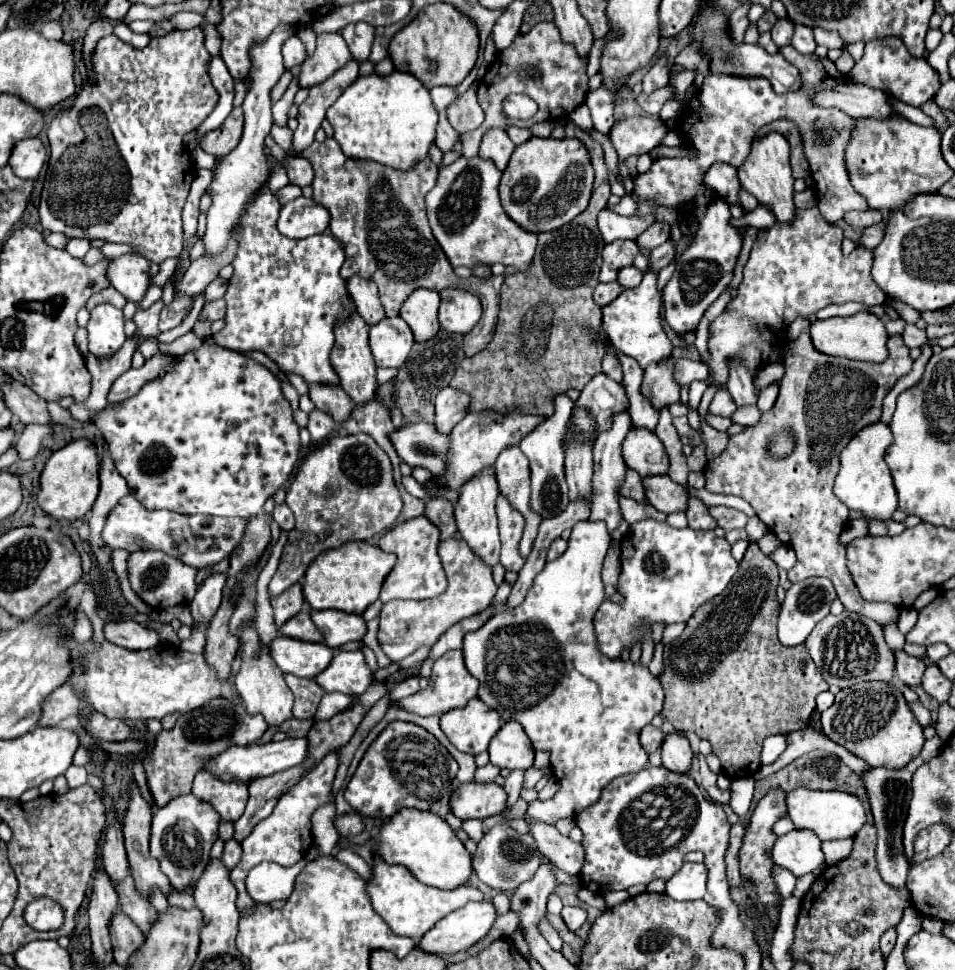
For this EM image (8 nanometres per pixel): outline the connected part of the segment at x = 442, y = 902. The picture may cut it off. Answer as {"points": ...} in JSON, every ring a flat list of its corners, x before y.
{"points":[[378,856,374,860,376,860,372,866,374,878,368,882,368,896,372,900,374,910,386,920,386,924,398,936,408,936,418,942,438,920,442,920,452,910,458,910,472,900,482,900,482,892,476,888,458,886,454,890,438,890,416,880,404,866,386,864]]}

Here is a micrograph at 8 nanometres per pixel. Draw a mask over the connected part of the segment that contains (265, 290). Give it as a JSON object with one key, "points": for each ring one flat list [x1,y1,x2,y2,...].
{"points":[[264,190,250,208,246,208,242,216,242,240,240,248,236,252,236,258,232,260,234,274,228,280,226,290,226,318,224,328,216,334,212,334,212,340,220,346,238,350,238,352,252,352,260,350,264,352,272,362,276,362,278,370,282,374,298,374,306,382,312,384,340,384,338,374,334,372,334,366,330,364,330,352,334,348,334,328,342,322,346,322,354,312,356,304,348,296,346,282,340,276,340,268,344,264,344,248,340,246,334,236,318,234,302,240,290,240,286,236,280,236,276,230,276,220,280,212,278,198]]}

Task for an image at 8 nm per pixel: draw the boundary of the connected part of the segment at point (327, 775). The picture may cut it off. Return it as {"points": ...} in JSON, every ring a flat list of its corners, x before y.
{"points":[[336,752,328,754,314,770,310,770,306,774,306,778,302,778,292,790,288,790,286,794,280,796,274,812,256,824,256,828,250,832,250,836,246,840,242,840,242,858,236,864,236,868,230,872,230,878,234,882,234,886,238,888,238,912,244,914,246,910,252,910,256,906,256,902,252,900,250,894,246,894,246,874,258,866,260,862,276,862,280,866,294,866,298,860,302,860,306,856,306,852,310,850,310,846,314,844,314,836,312,836,312,814,334,800,332,796,332,782,336,776,336,768,338,768,338,758]]}

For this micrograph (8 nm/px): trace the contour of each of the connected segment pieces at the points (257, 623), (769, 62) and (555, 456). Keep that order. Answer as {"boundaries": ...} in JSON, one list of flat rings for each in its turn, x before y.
{"boundaries":[[[280,532,280,538,278,542,272,546,272,554,266,562,266,566,262,568,260,576,258,576,258,582,256,582,256,602,258,602,258,614,256,614,256,620,254,620,254,628,258,628,258,636,262,636,262,644,270,644,278,630,276,630,276,624,274,624,274,618,272,618,272,606,270,606,270,592,268,592,268,582,270,578,274,576,276,568,278,568,278,560,280,560,280,552,286,544,286,538,288,534,286,532]],[[720,6,704,8,694,20,692,34,694,34,696,42,700,42,704,46,704,50,706,50,706,54,710,56,710,62,712,62,710,66,712,66,714,74,726,72,726,74,736,74,736,76,764,76,766,80,770,80,772,88,778,94,800,88,800,74,798,74,796,66,792,66,780,52,770,56,758,44,740,44,740,46,732,44,732,40,728,36,728,18,724,16]],[[558,394,554,414,520,442,520,450,530,460,530,470,532,470,530,510,538,512,542,518,558,516,558,512,564,512,566,504,568,504,568,486,566,486,566,480,564,480,564,446,562,446,562,438,564,438,564,426,566,426,566,420,570,418,572,408,574,408,574,402,570,400,570,396]]]}

